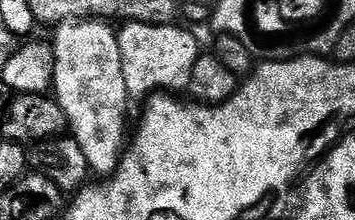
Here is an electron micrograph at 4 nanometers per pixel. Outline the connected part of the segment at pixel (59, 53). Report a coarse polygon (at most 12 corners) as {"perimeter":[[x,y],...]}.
{"perimeter":[[62,23],[52,94],[94,176],[127,150],[117,31]]}

